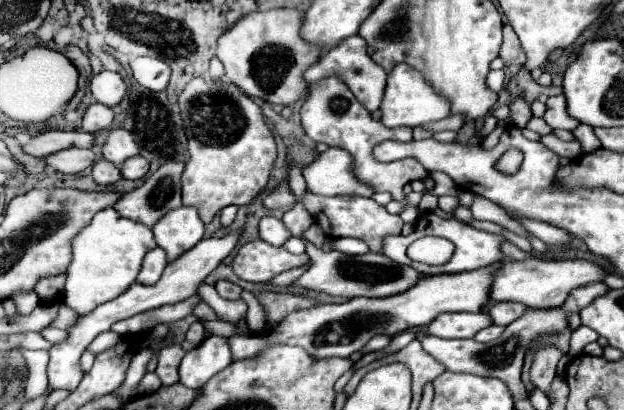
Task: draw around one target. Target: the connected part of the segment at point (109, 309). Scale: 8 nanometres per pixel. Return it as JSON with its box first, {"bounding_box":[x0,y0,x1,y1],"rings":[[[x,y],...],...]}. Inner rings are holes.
{"bounding_box":[47,230,241,392],"rings":[[[237,230],[233,234],[227,234],[221,240],[219,238],[201,240],[197,246],[193,246],[183,256],[179,256],[173,264],[167,264],[167,268],[165,268],[165,272],[163,272],[163,276],[159,278],[157,284],[143,286],[143,284],[135,282],[135,284],[131,284],[131,288],[127,288],[127,292],[123,292],[123,296],[117,296],[115,300],[111,300],[107,304],[101,304],[99,308],[95,308],[87,316],[81,316],[77,320],[77,324],[67,330],[67,338],[59,344],[53,344],[51,350],[49,350],[49,354],[51,354],[49,372],[47,372],[49,374],[49,388],[51,390],[69,390],[69,392],[73,392],[79,386],[81,378],[83,378],[83,370],[81,370],[81,364],[79,364],[81,354],[95,340],[97,334],[109,330],[115,322],[119,322],[123,318],[129,318],[129,316],[135,316],[135,314],[141,314],[141,312],[147,312],[147,310],[161,308],[165,304],[177,304],[181,300],[187,300],[189,296],[195,296],[197,290],[199,290],[199,284],[219,266],[219,262],[225,256],[229,256],[229,252],[235,248],[239,236],[241,236],[241,230]]]}

